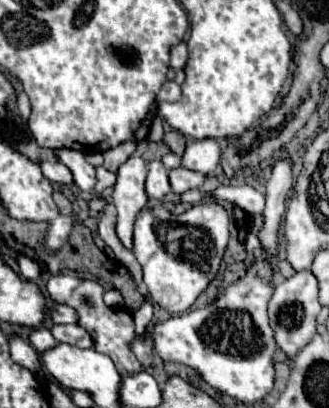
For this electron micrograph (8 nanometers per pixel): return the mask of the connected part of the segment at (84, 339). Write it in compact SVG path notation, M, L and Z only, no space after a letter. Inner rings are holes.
M53 325L51 327L51 335L61 343L69 343L69 345L83 347L83 349L93 347L91 335L79 325Z

